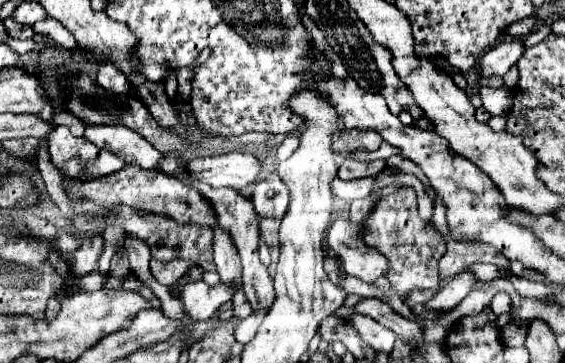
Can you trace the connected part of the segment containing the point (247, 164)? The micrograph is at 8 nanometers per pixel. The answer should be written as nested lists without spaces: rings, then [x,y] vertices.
[[[225,153],[219,157],[193,159],[189,169],[211,187],[231,187],[239,191],[259,177],[261,161],[251,153]]]

